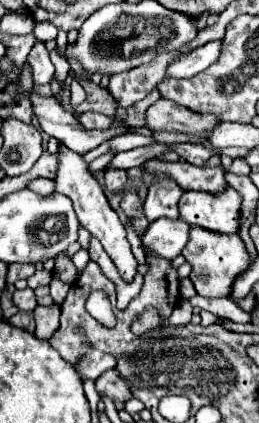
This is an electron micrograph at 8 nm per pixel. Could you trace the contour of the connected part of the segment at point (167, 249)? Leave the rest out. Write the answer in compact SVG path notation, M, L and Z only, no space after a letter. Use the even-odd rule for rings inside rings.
M160 218L148 226L146 234L142 236L142 246L144 248L148 246L158 256L172 260L186 246L188 232L190 232L190 226L182 218L178 220Z

